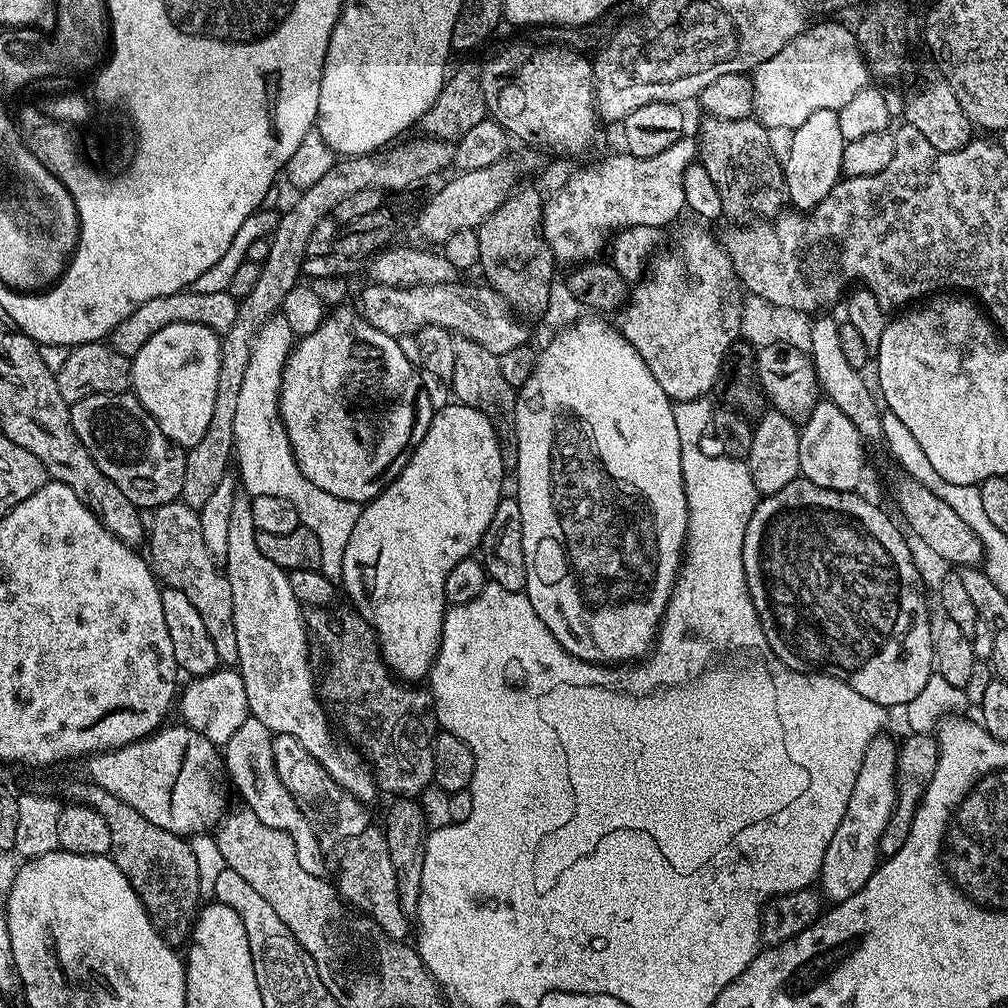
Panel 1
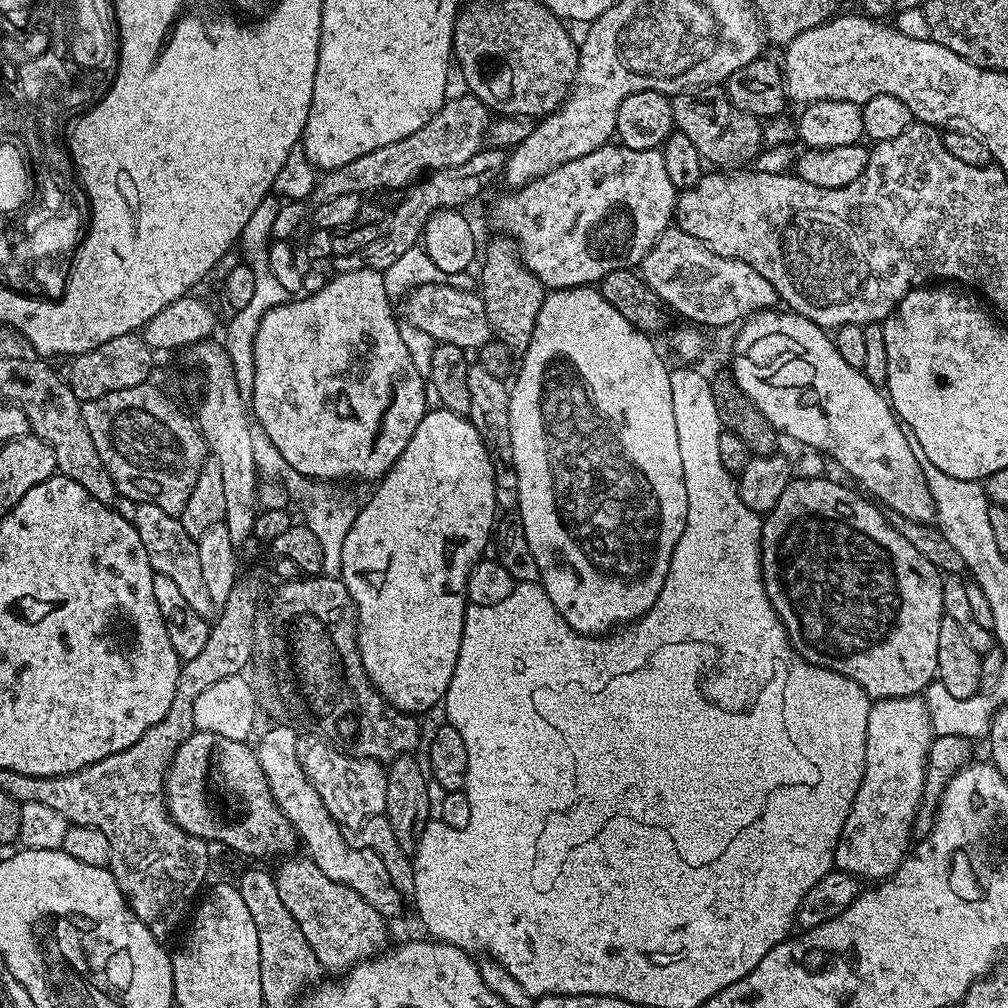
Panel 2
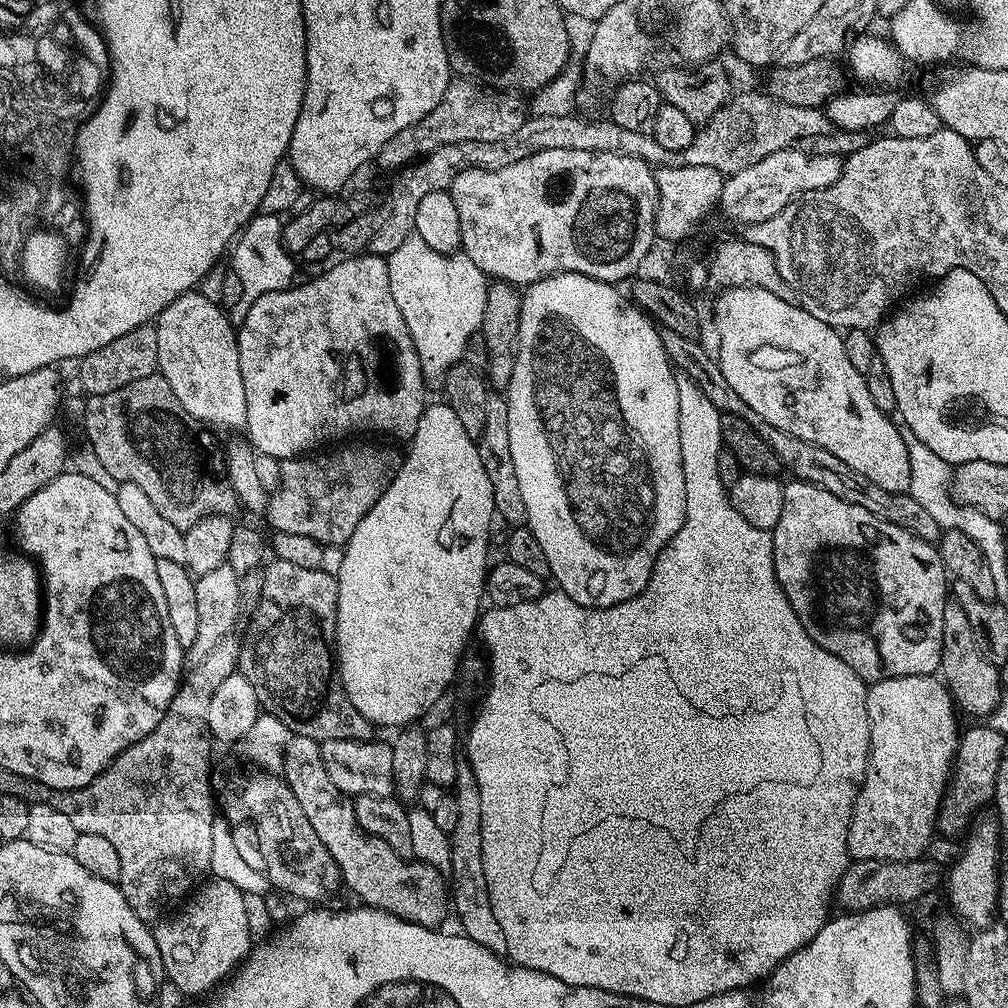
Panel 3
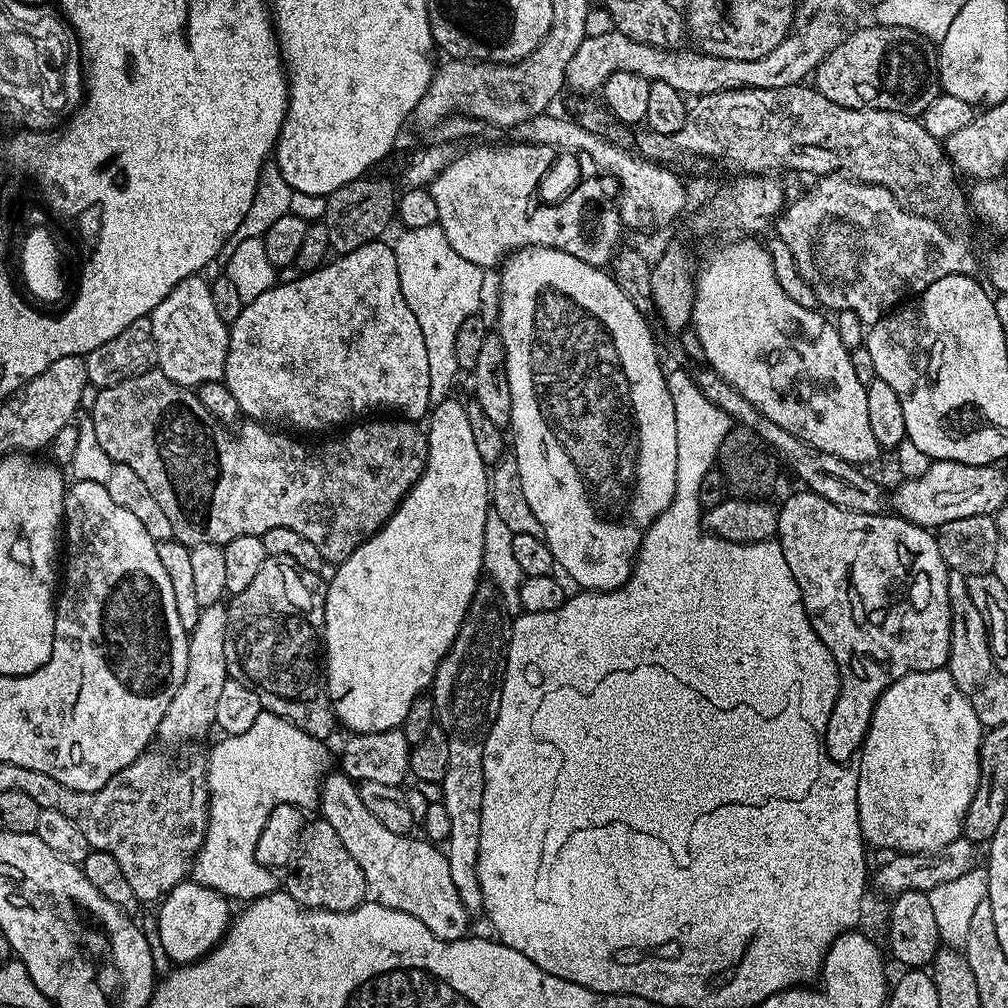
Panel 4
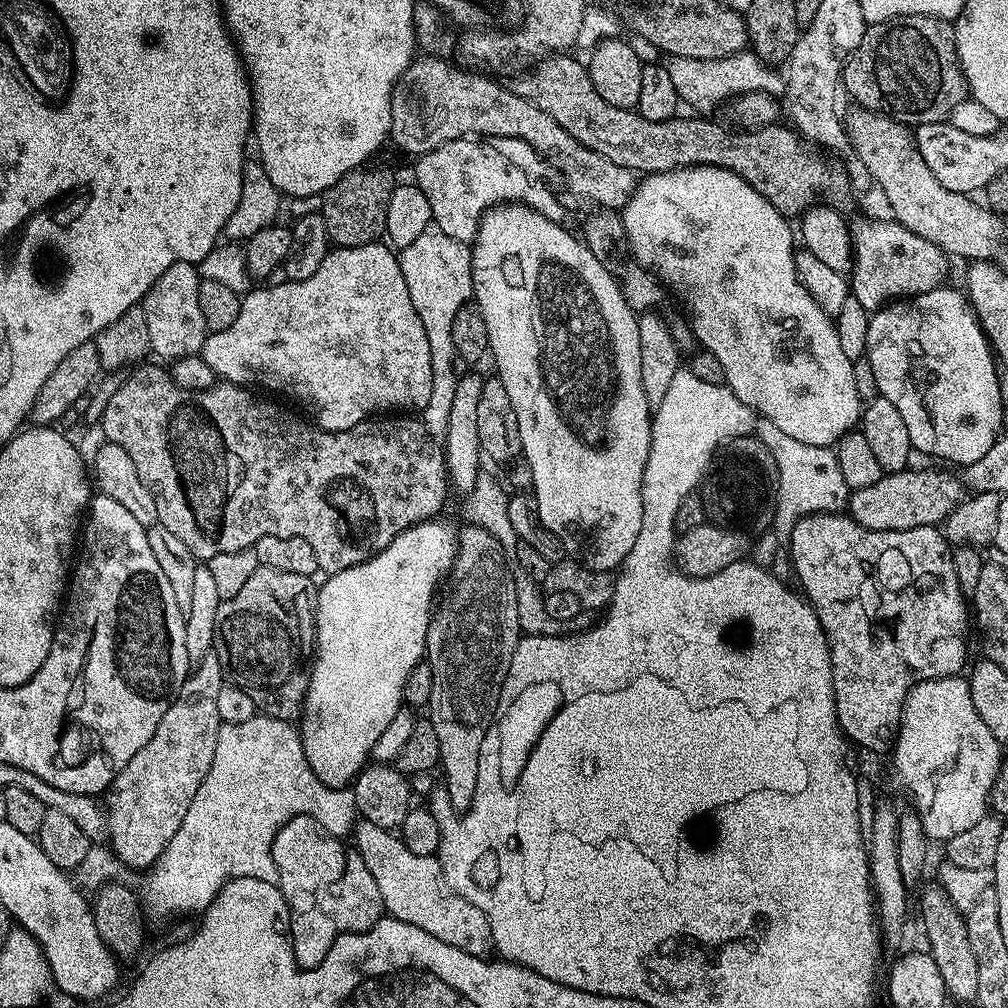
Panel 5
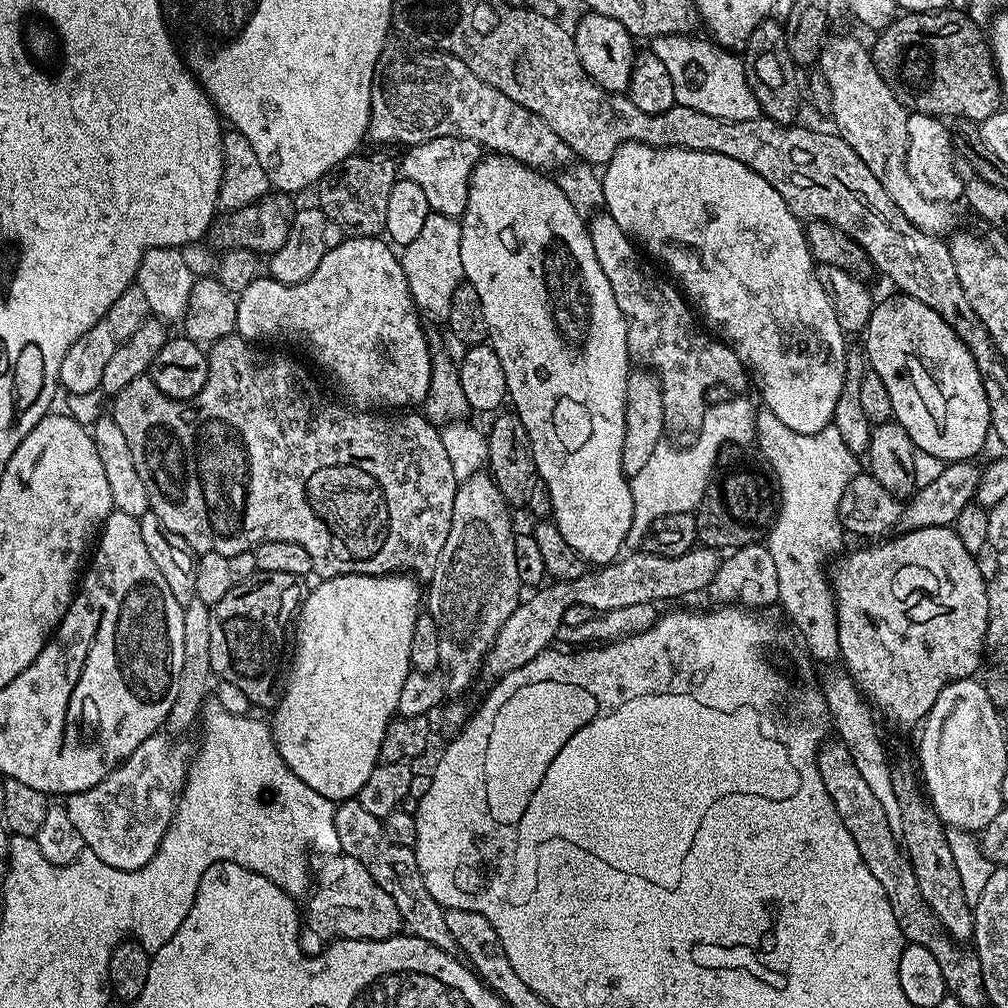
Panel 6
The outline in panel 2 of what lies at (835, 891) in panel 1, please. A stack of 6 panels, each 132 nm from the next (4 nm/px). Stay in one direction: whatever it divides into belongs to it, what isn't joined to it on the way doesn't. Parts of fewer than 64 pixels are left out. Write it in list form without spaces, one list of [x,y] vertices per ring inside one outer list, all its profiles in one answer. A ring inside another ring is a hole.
[[[919,695],[878,700],[869,707],[864,777],[850,806],[846,826],[842,826],[842,834],[838,838],[835,867],[839,871],[849,872],[865,881],[872,880],[868,882],[879,882],[899,870],[914,840],[914,825],[920,811],[920,802],[924,799],[924,771],[928,765],[928,748],[933,739],[927,706]]]

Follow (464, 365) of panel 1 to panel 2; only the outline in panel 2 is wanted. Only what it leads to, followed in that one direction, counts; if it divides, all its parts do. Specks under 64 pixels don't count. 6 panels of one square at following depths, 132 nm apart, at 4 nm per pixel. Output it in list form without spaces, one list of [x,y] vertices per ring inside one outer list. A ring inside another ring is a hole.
[[[478,362],[469,367],[466,381],[470,388],[470,410],[467,417],[478,430],[486,446],[486,454],[490,454],[490,466],[494,466],[494,494],[497,509],[515,509],[520,499],[518,498],[518,470],[514,466],[514,446],[510,442],[509,385],[503,380],[494,378],[494,374],[489,374]]]

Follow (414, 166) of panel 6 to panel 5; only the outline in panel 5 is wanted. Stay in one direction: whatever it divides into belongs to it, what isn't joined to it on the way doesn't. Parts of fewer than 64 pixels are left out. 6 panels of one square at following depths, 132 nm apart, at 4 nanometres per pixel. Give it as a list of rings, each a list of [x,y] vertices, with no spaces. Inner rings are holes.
[[[476,138],[451,140],[417,159],[420,161],[416,164],[414,183],[426,194],[426,202],[430,202],[432,224],[440,228],[442,234],[450,234],[450,238],[471,245],[481,218],[497,204],[519,202],[546,218],[563,221],[564,208],[559,198],[542,181],[531,180],[510,157],[488,144],[491,143],[481,143]]]

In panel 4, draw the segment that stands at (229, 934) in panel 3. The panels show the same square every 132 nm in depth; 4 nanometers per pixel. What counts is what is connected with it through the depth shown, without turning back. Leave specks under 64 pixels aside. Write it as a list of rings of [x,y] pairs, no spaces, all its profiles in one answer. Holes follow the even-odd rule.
[[[191,878],[174,886],[174,890],[159,901],[156,912],[158,935],[173,965],[193,964],[196,960],[204,959],[228,931],[233,915],[234,908],[228,897],[218,890],[210,890],[210,886],[197,884]]]

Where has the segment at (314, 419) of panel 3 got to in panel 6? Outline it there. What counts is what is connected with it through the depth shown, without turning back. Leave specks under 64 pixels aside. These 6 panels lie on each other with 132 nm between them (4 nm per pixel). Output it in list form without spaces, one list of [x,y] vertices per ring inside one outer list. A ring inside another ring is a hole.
[[[349,236],[341,239],[341,244],[333,243],[325,252],[322,262],[318,262],[318,270],[306,278],[306,282],[297,284],[283,284],[271,278],[258,278],[246,286],[246,290],[238,293],[236,305],[238,306],[238,318],[236,319],[236,332],[246,340],[264,342],[267,336],[281,336],[284,340],[305,340],[316,351],[316,360],[344,387],[348,395],[347,403],[356,410],[416,410],[421,407],[423,401],[428,399],[430,390],[430,378],[432,377],[432,353],[428,348],[428,340],[424,337],[424,328],[419,324],[422,320],[421,313],[412,303],[412,296],[408,292],[406,274],[400,265],[400,257],[394,251],[393,245],[387,239],[380,236]]]

